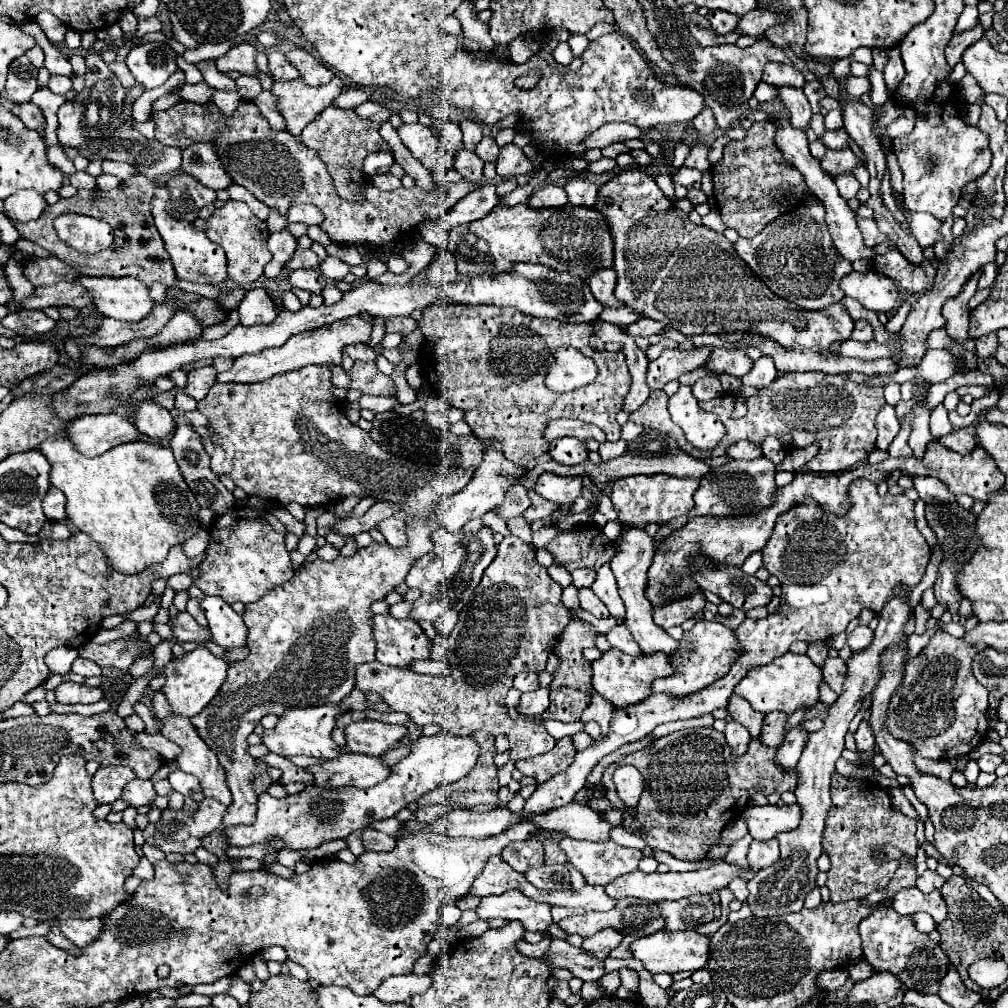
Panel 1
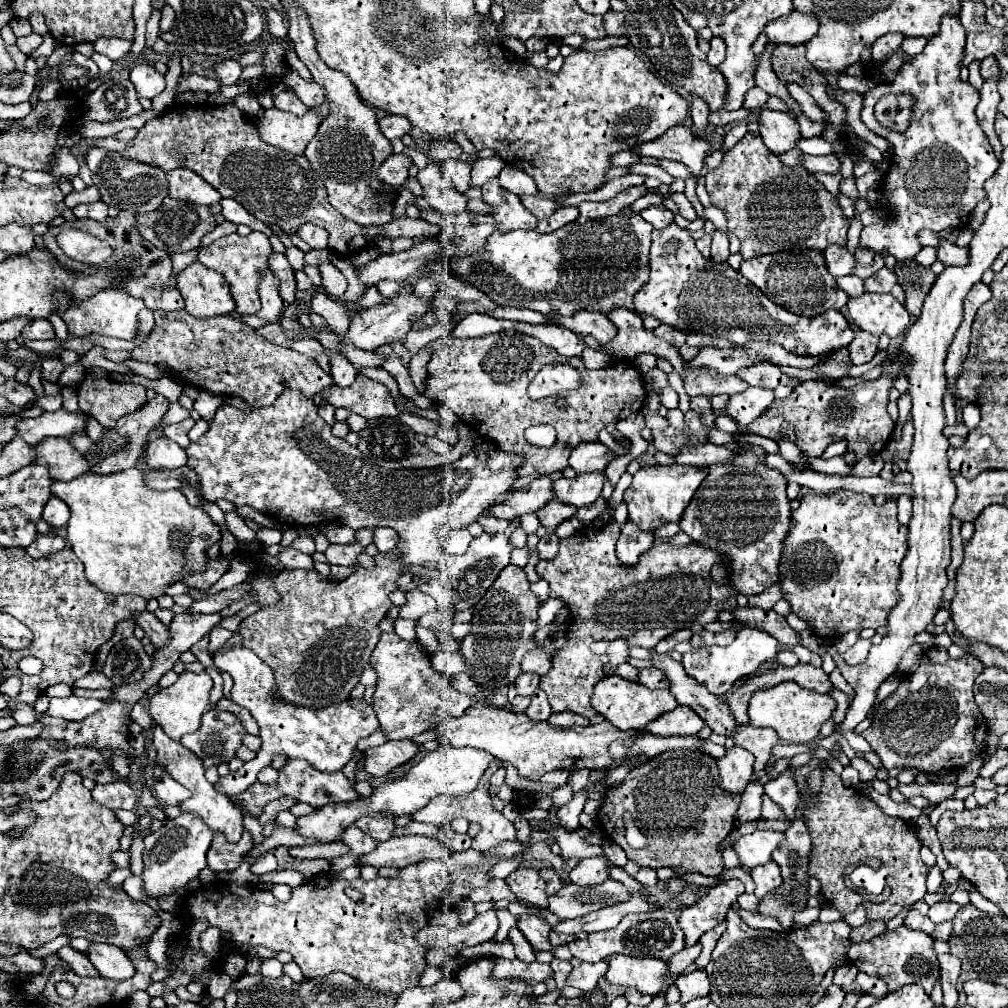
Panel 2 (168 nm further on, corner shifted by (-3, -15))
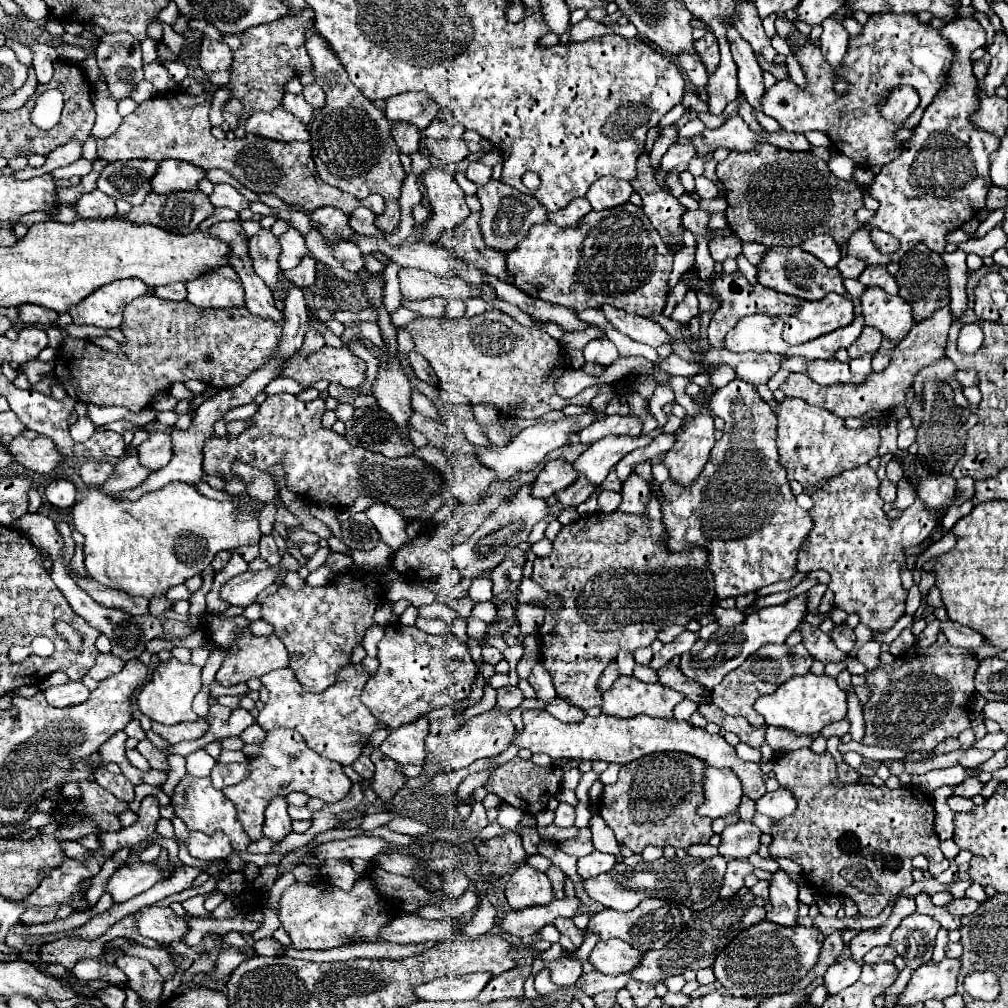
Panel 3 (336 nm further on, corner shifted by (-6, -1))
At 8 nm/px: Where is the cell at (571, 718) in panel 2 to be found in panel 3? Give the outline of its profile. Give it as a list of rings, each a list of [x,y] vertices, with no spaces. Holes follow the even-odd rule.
[[[559,697],[553,699],[553,701],[545,707],[545,711],[551,713],[553,717],[557,717],[557,719],[563,721],[563,723],[579,723],[579,721],[585,719],[585,711],[583,711],[583,709],[571,705],[571,703],[567,703],[565,699],[559,699]]]

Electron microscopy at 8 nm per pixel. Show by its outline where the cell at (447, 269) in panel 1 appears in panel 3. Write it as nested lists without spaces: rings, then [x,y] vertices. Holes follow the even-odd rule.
[[[431,297],[423,301],[401,301],[403,307],[415,311],[421,317],[443,317],[445,315],[445,299],[441,297]]]

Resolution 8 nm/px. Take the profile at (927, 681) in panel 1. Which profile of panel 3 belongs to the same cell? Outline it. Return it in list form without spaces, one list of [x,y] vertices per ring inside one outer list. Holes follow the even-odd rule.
[[[933,643],[927,649],[911,647],[901,653],[895,663],[865,671],[865,687],[871,689],[871,697],[863,705],[865,737],[861,743],[931,751],[941,741],[957,737],[963,729],[971,727],[969,711],[975,693],[973,675],[977,665],[979,663],[965,649],[949,643]]]

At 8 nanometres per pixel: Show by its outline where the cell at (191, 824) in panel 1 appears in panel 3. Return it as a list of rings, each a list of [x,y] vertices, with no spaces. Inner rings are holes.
[[[127,863],[111,875],[105,885],[105,893],[113,897],[113,903],[125,903],[159,881],[163,881],[163,873],[151,863]]]

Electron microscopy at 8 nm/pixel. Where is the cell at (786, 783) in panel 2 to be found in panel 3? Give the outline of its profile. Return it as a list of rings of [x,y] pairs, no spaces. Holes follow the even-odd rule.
[[[777,789],[773,793],[765,793],[759,801],[755,801],[755,811],[767,815],[769,819],[783,819],[791,815],[797,807],[795,797],[787,789]]]

